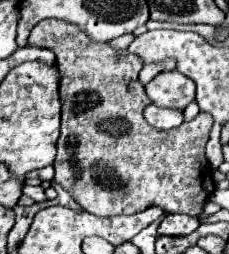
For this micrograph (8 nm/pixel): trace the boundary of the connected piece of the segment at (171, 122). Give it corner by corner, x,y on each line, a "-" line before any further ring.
149,106
147,112
147,122
153,124
155,128
177,128
183,122
183,110
175,110
175,108
161,108
161,106

